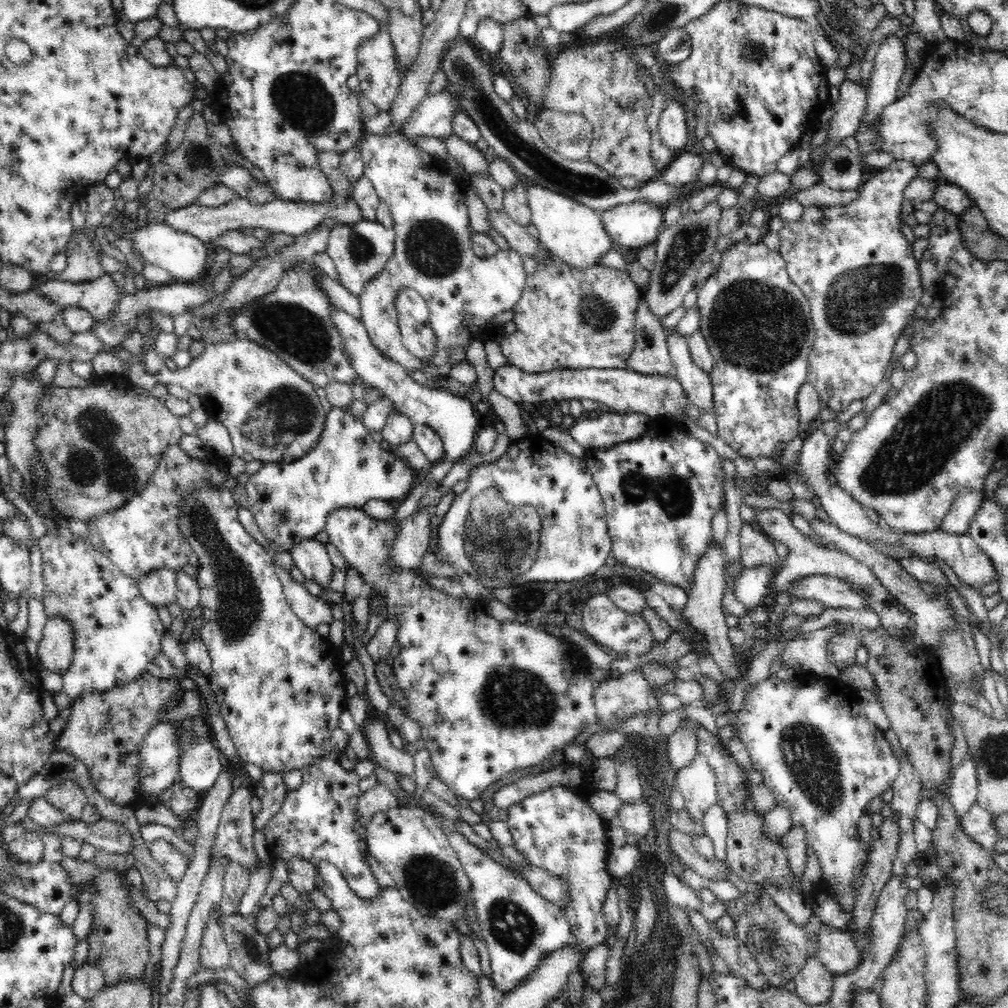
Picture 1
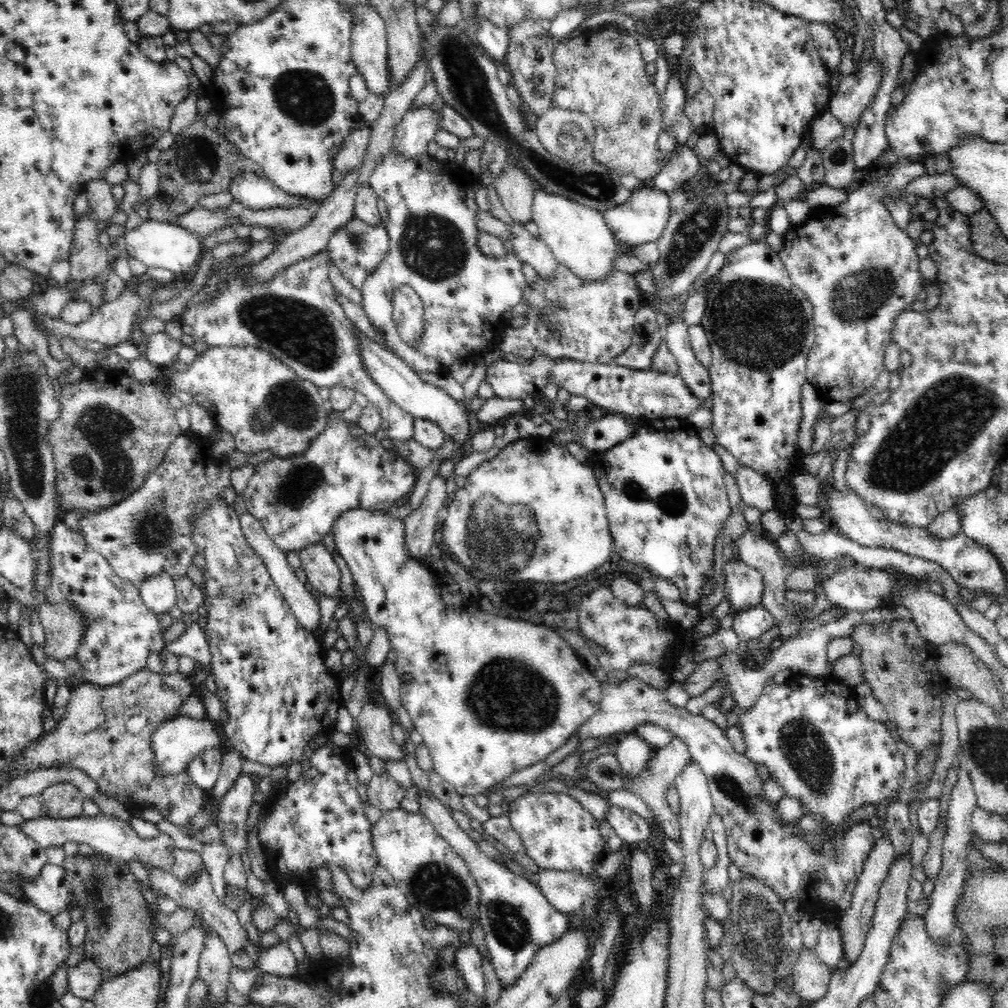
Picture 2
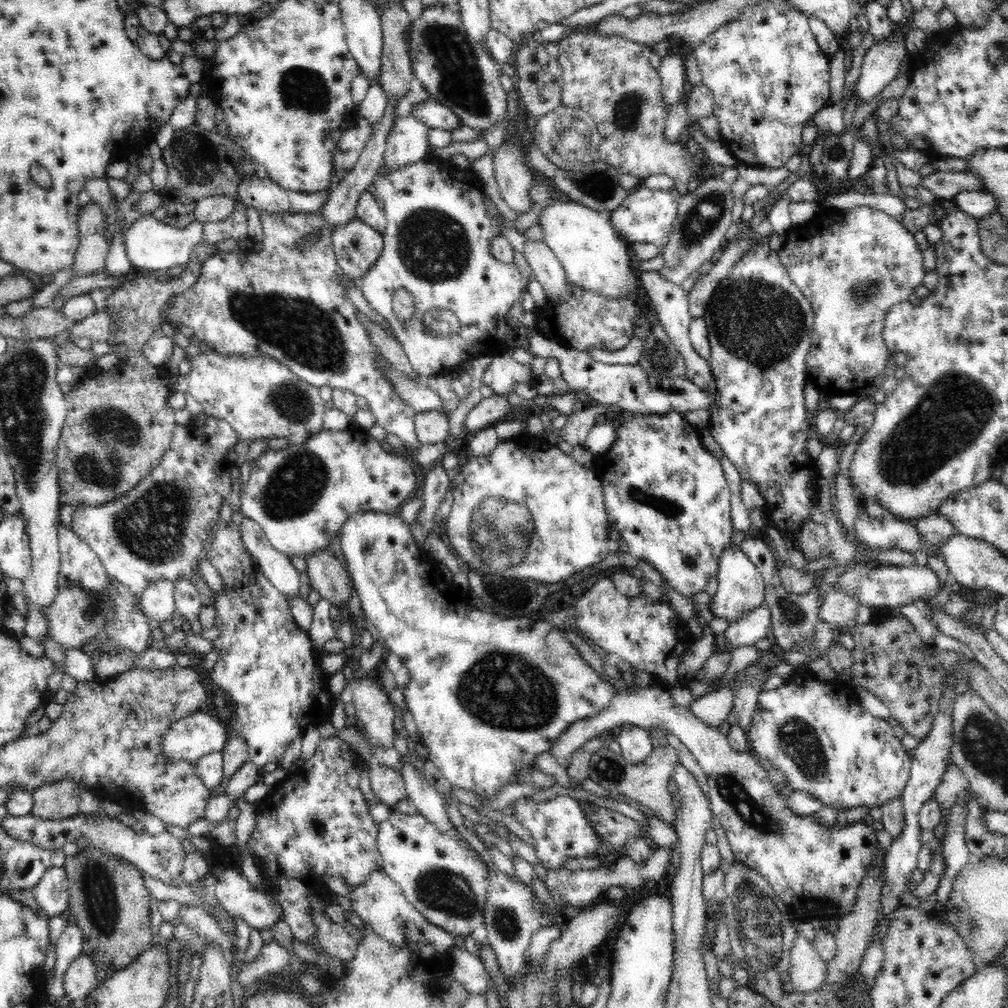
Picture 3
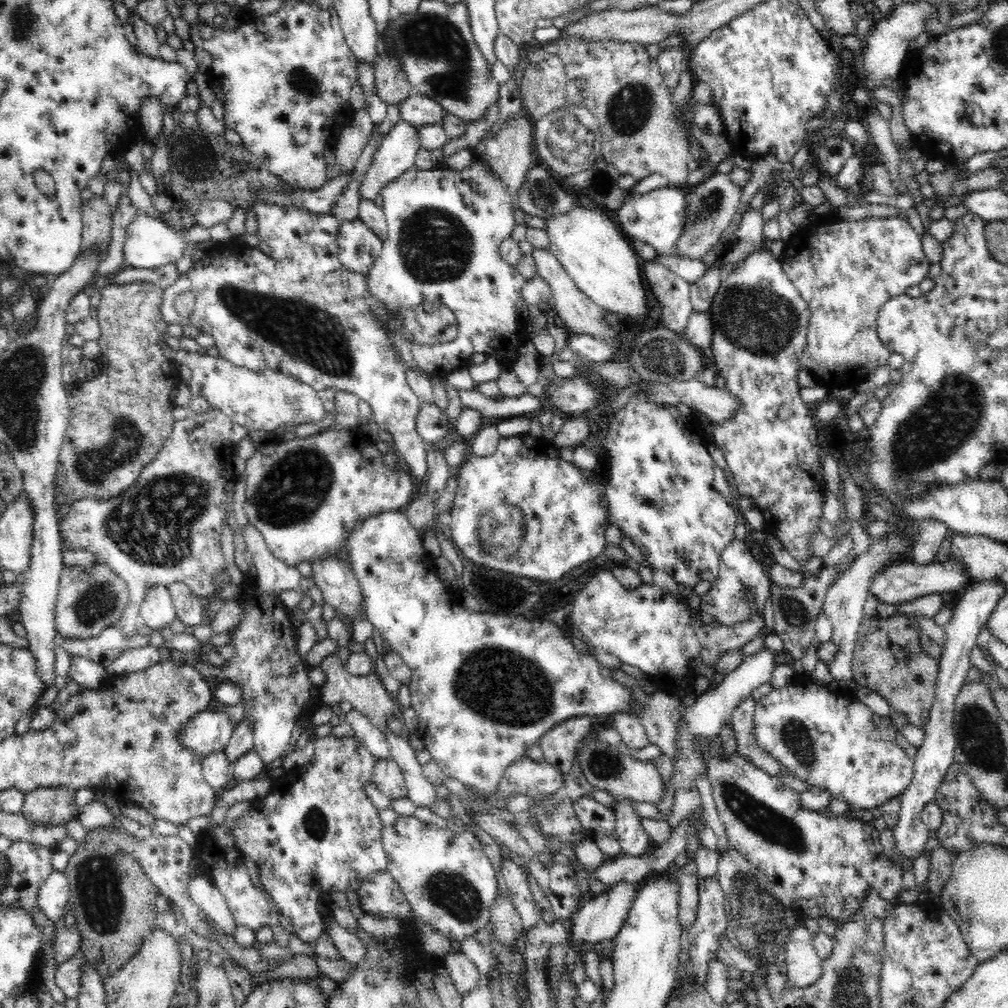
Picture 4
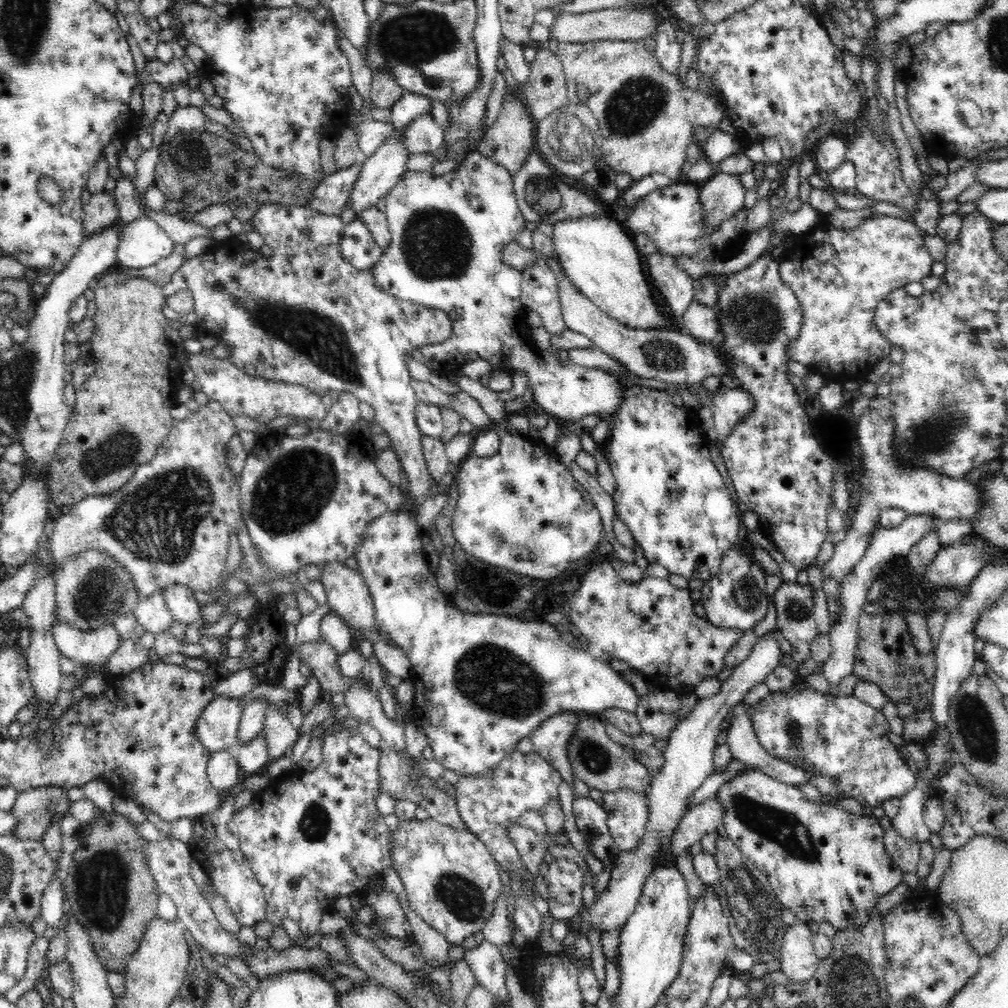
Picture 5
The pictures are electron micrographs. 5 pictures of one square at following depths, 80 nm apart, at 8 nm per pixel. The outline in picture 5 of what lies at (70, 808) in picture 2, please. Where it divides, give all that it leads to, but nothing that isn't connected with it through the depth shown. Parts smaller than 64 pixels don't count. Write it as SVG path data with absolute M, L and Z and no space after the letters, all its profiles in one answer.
M42 787L20 792L16 796L16 804L10 810L10 815L18 821L14 837L18 840L39 841L56 816L61 820L68 816L70 803L67 791L64 788Z

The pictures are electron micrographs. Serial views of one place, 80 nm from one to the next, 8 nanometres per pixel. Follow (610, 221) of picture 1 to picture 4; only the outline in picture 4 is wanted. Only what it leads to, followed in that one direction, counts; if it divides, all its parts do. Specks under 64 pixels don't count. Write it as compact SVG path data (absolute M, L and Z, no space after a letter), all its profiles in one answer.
M666 187L646 194L627 196L615 212L613 220L618 224L622 233L630 240L638 239L650 244L656 249L657 254L672 256L678 236L684 232L686 224L686 196L688 191L676 187Z

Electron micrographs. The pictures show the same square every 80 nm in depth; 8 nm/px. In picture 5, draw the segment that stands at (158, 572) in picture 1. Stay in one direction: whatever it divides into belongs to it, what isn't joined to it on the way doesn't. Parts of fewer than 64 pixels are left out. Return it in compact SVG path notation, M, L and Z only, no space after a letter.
M162 591L146 596L132 611L135 615L134 622L153 635L164 632L175 621Z

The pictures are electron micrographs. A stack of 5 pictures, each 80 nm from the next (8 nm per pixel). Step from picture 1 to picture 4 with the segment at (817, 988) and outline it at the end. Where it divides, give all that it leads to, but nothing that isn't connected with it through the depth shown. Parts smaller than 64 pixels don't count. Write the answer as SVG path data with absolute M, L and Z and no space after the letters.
M800 925L790 932L790 942L785 948L787 977L798 988L813 985L822 972L821 962L813 945L810 932Z

